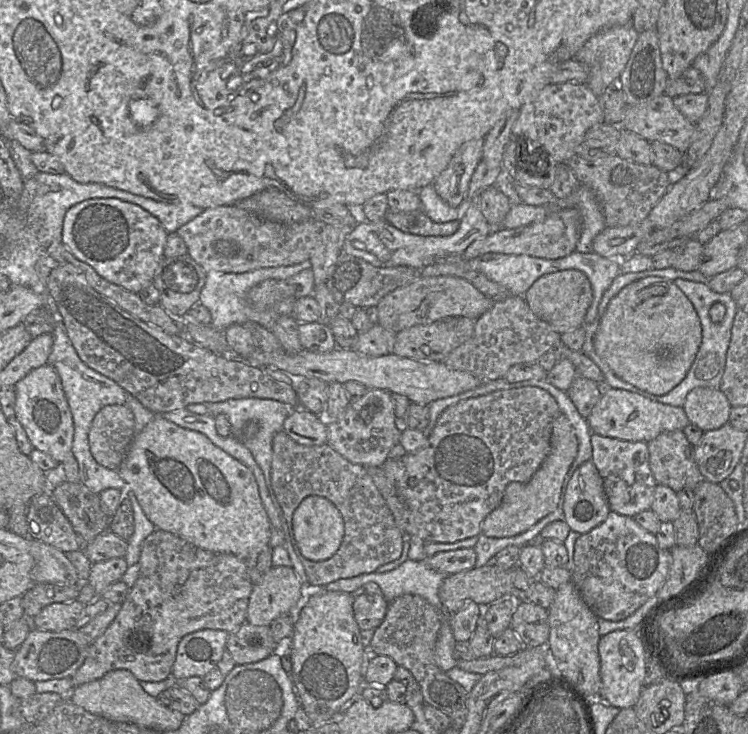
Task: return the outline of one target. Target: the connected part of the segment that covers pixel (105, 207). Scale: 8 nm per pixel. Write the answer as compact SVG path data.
M89 198L70 207L65 213L62 243L73 256L91 266L101 277L130 292L138 293L153 284L154 276L164 258L168 233L160 221L136 204L117 198Z

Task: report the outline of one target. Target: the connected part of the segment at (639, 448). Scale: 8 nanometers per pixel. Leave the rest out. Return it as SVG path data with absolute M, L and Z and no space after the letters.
M592 433L592 458L602 480L610 511L635 517L651 509L657 482L650 469L646 442L631 442Z

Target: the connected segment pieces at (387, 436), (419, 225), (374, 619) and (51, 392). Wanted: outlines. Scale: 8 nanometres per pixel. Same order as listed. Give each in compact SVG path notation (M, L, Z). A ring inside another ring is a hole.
M369 389L360 399L350 402L339 418L326 421L326 444L349 462L364 467L381 467L392 447L400 444L405 429L395 416L391 393L381 389Z
M421 209L404 213L389 211L385 219L404 233L421 236L450 236L458 230L460 225L458 220L436 223Z
M364 593L356 596L353 613L360 630L375 630L385 618L388 604L383 595Z
M43 365L30 371L14 385L14 388L15 417L25 430L32 446L62 464L72 455L74 423L59 374L52 366Z

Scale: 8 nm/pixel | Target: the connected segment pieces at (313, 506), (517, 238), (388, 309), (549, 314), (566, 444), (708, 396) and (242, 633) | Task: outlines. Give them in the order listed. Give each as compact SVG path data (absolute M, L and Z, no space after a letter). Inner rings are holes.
M321 496L304 498L293 513L292 529L302 555L313 562L331 558L339 549L344 536L344 520L336 506Z
M574 208L563 209L524 227L492 230L486 237L473 241L463 252L462 257L466 260L472 260L487 253L502 253L529 255L545 259L563 258L575 251L581 228L582 220L579 211Z
M420 276L384 296L377 304L378 323L395 333L406 328L430 324L444 318L464 316L478 319L488 311L494 301L480 292L471 282L457 276Z
M561 270L538 278L523 298L537 317L547 322L559 334L564 334L583 326L584 317L593 300L593 290L583 272Z
M560 413L553 422L550 451L528 482L507 485L499 506L490 512L481 524L481 534L487 537L512 537L530 529L541 518L553 512L558 505L565 477L578 453L578 439L569 419Z
M697 387L691 390L683 409L690 424L703 432L715 430L729 423L732 406L719 388Z
M245 622L229 633L226 650L237 665L258 662L271 655L277 647L270 626L255 626Z

